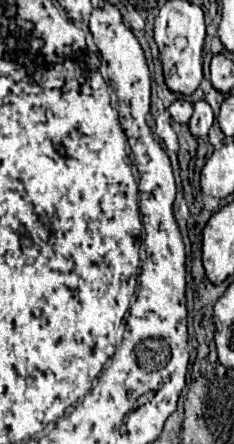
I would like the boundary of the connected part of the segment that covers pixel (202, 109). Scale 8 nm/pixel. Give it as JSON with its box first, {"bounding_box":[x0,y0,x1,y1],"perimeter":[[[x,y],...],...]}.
{"bounding_box":[188,100,214,138],"perimeter":[[[206,100],[194,102],[194,114],[192,114],[190,122],[188,122],[192,136],[196,136],[196,138],[206,136],[208,130],[212,128],[212,122],[214,122],[214,114],[212,114],[210,104]]]}

